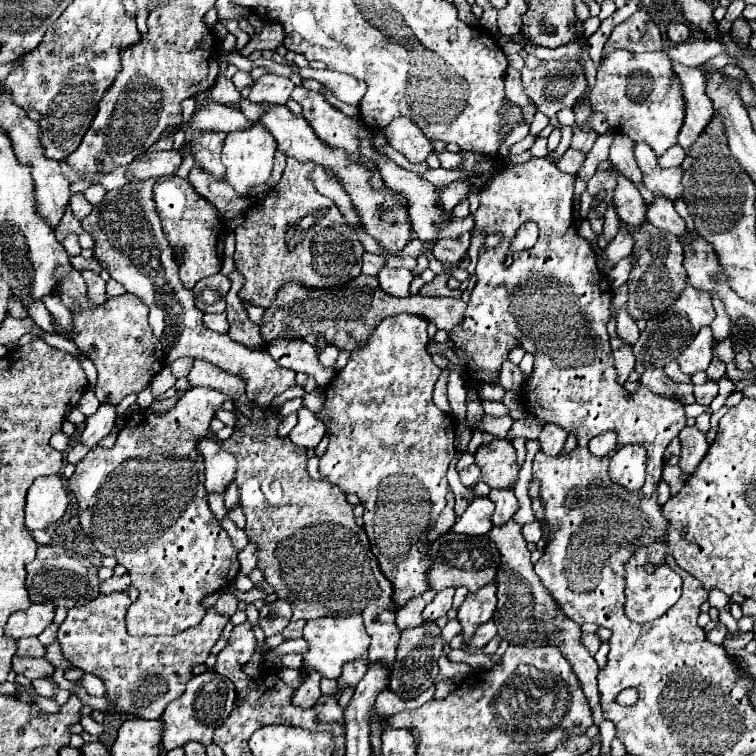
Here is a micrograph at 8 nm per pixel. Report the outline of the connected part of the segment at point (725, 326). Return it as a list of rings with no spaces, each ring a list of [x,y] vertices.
[[[713,298],[713,306],[715,306],[715,320],[711,322],[711,330],[713,330],[713,338],[715,340],[725,340],[729,336],[729,330],[731,330],[731,322],[729,322],[729,316],[725,314],[725,308],[721,306],[721,302],[717,298]]]

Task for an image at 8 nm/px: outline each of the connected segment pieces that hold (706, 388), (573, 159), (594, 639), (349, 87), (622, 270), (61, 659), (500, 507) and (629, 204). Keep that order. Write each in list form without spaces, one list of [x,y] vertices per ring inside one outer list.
[[[707,382],[701,386],[695,386],[697,404],[709,404],[715,396],[717,396],[717,382]]]
[[[567,150],[557,162],[555,166],[561,170],[561,172],[567,172],[567,174],[577,174],[579,166],[583,164],[585,160],[585,154],[583,152],[577,152],[577,150]]]
[[[583,634],[581,636],[581,642],[583,642],[583,646],[589,650],[589,654],[597,654],[597,650],[599,650],[599,646],[601,646],[601,640],[599,640],[599,636],[597,634]]]
[[[309,66],[307,68],[299,68],[301,76],[303,78],[313,78],[317,82],[321,82],[323,86],[331,88],[335,92],[335,96],[343,102],[349,102],[349,104],[359,104],[365,90],[367,90],[367,84],[349,76],[349,74],[339,74],[339,72],[331,72],[331,70],[311,70]]]
[[[633,256],[623,258],[623,260],[613,268],[613,272],[609,274],[609,280],[611,280],[611,288],[613,288],[613,290],[627,282],[627,276],[629,276],[629,270],[631,270],[631,262],[633,262]]]
[[[53,642],[53,644],[47,646],[47,656],[45,656],[45,658],[47,658],[55,668],[59,668],[59,670],[63,670],[63,672],[69,670],[69,668],[75,668],[75,666],[65,658],[59,642]]]
[[[493,488],[489,494],[491,502],[495,504],[495,512],[493,512],[493,526],[501,526],[507,520],[513,518],[515,510],[519,508],[517,498],[513,488]]]
[[[615,166],[609,168],[615,178],[617,178],[617,186],[613,190],[613,202],[615,202],[615,212],[619,214],[619,218],[631,226],[639,226],[645,220],[645,202],[639,194],[639,190],[635,188],[635,184],[623,176]]]

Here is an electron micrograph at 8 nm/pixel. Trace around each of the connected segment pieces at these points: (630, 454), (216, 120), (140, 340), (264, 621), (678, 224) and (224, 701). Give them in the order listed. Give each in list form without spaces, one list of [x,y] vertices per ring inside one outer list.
[[[637,444],[619,448],[611,458],[609,474],[613,476],[613,482],[627,490],[639,490],[645,482],[645,448]]]
[[[217,102],[199,104],[193,120],[189,126],[197,130],[215,130],[215,132],[235,132],[235,130],[247,130],[253,122],[235,106],[225,106]]]
[[[125,292],[107,300],[103,306],[95,310],[87,310],[85,314],[75,314],[75,344],[79,350],[89,356],[99,372],[95,394],[101,404],[117,406],[125,396],[137,394],[145,390],[153,376],[167,364],[163,360],[165,352],[161,342],[155,338],[149,322],[147,322],[149,308],[133,294]]]
[[[277,600],[273,604],[265,604],[259,610],[259,626],[265,636],[279,634],[291,620],[291,606],[285,600]]]
[[[655,194],[655,200],[651,204],[647,204],[647,220],[653,226],[667,230],[675,236],[683,236],[687,232],[685,220],[675,212],[673,202],[661,194]]]
[[[213,670],[191,678],[187,682],[185,694],[177,702],[171,702],[163,712],[163,722],[165,722],[165,730],[161,738],[163,748],[169,752],[177,746],[185,746],[187,742],[201,742],[203,746],[209,746],[213,742],[213,732],[217,730],[217,726],[221,726],[221,722],[231,714],[233,700],[235,700],[235,686],[229,678]]]

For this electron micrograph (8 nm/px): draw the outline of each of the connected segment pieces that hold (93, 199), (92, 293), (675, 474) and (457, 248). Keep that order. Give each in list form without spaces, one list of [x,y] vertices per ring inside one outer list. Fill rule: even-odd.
[[[93,184],[89,190],[85,190],[85,198],[95,206],[97,202],[101,202],[101,200],[103,200],[105,192],[107,192],[107,190],[105,190],[101,184]]]
[[[83,270],[81,274],[85,278],[89,298],[93,302],[97,302],[97,304],[103,304],[105,302],[105,280],[97,272],[93,272],[93,270]]]
[[[665,466],[665,468],[663,468],[663,480],[669,484],[671,496],[675,496],[675,494],[683,488],[681,470],[677,470],[677,466]]]
[[[469,232],[461,234],[459,238],[441,238],[441,240],[435,242],[433,254],[445,266],[447,264],[457,264],[465,256],[465,252],[469,248],[469,240],[471,240],[471,234]]]

